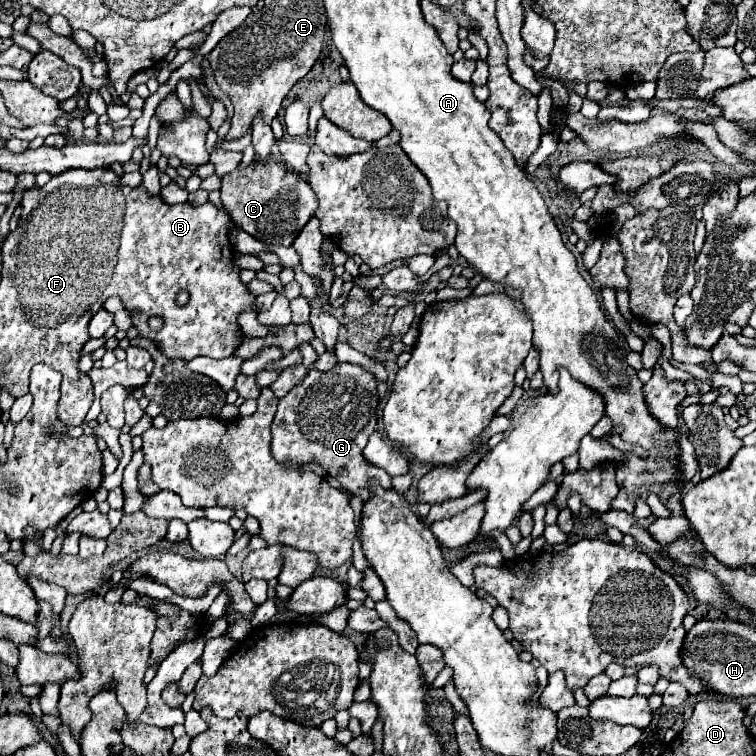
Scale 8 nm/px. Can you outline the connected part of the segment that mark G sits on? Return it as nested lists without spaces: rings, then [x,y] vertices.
[[[336,364],[326,372],[310,370],[310,374],[278,404],[278,412],[272,422],[272,456],[282,464],[316,462],[344,488],[364,500],[370,494],[366,488],[366,480],[370,476],[378,478],[384,488],[392,488],[390,476],[380,468],[366,464],[362,456],[368,436],[378,428],[376,414],[376,380],[364,368],[354,364]]]

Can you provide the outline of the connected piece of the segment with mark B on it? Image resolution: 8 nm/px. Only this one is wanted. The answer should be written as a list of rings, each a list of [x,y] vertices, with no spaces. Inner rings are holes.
[[[122,186],[122,196],[126,196],[126,216],[122,216],[122,244],[118,244],[118,260],[114,260],[114,276],[110,276],[110,288],[106,288],[106,296],[110,298],[126,292],[126,310],[132,316],[142,314],[142,319],[133,319],[133,326],[142,338],[152,340],[154,346],[170,360],[192,360],[196,356],[232,356],[242,334],[236,318],[242,310],[252,310],[254,296],[240,282],[240,268],[232,264],[228,212],[218,210],[210,202],[196,208],[188,202],[168,206],[160,196],[150,196],[144,186]],[[182,290],[190,294],[190,302],[184,306],[176,302],[176,296]],[[152,314],[164,318],[164,328],[160,332],[152,332],[146,324]]]

